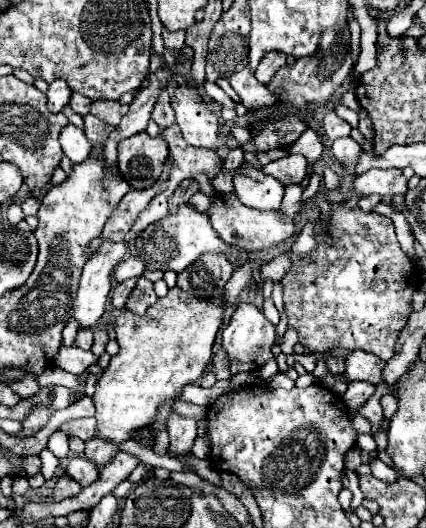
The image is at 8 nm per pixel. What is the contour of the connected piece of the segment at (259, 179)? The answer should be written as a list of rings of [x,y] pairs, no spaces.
[[[244,161],[234,175],[234,193],[246,207],[258,211],[278,211],[284,197],[284,185]]]

